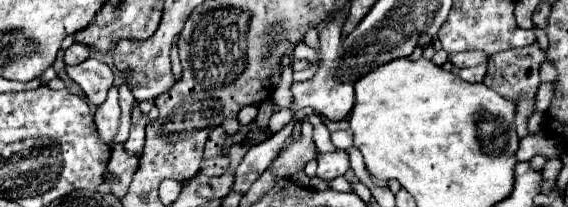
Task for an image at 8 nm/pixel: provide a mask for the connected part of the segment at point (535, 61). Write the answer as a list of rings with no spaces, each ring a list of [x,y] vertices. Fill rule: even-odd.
[[[531,44],[531,46],[515,48],[515,50],[503,50],[497,56],[489,58],[489,72],[487,72],[483,84],[489,86],[491,90],[495,90],[497,94],[517,102],[515,126],[517,126],[519,138],[525,138],[529,134],[527,122],[529,122],[531,114],[535,112],[535,96],[537,96],[537,88],[541,84],[539,66],[541,66],[543,60],[545,60],[545,52],[539,48],[539,44]]]

